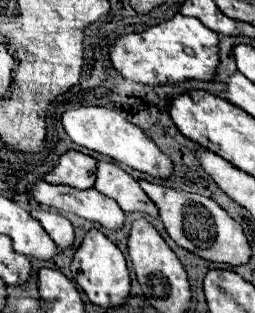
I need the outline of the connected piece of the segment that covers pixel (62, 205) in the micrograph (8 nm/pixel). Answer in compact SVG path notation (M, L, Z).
M38 180L30 188L30 196L46 206L52 206L62 212L72 212L80 218L98 222L104 228L120 228L124 224L124 212L118 204L106 196L102 196L96 188L78 190L64 184L48 184Z

